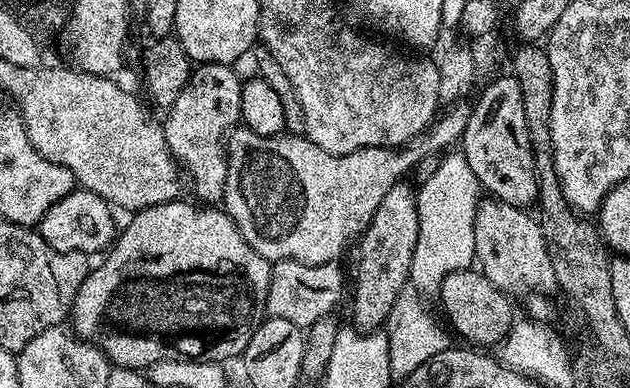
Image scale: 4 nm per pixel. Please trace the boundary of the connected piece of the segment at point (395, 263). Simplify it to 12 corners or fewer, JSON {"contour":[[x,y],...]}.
{"contour":[[415,189],[384,194],[360,237],[354,321],[378,330],[408,288]]}

